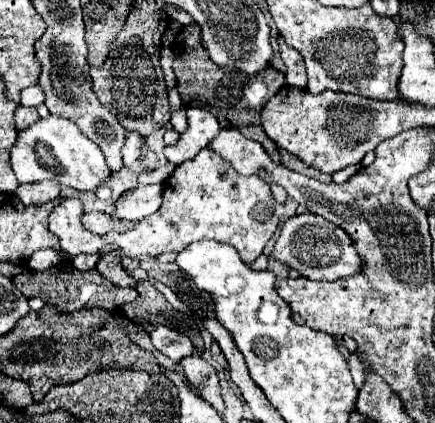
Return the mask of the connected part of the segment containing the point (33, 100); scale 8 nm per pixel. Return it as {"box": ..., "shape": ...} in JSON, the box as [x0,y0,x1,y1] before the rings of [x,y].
{"box":[22,86,44,108],"shape":[[[30,86],[22,92],[22,106],[34,106],[38,108],[40,104],[44,104],[44,92],[40,90],[40,86]]]}

